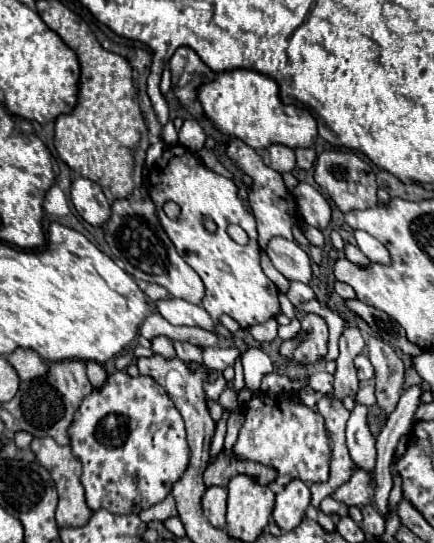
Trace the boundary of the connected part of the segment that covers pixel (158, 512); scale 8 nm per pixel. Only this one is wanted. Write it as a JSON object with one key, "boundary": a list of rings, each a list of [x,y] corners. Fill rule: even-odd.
{"boundary":[[[171,492],[167,494],[165,500],[153,504],[149,510],[143,510],[143,512],[139,514],[139,518],[141,518],[145,524],[149,524],[149,522],[153,522],[153,520],[167,520],[167,518],[173,518],[173,516],[177,516],[177,506],[175,506],[175,502],[173,502],[173,494],[171,494]]]}

